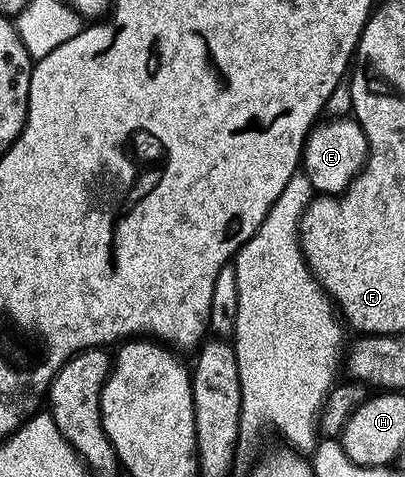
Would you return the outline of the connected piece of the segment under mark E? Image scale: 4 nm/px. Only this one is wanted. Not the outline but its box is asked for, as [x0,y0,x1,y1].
[301,116,370,195]

